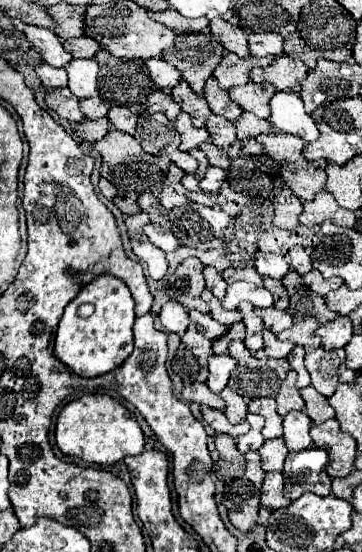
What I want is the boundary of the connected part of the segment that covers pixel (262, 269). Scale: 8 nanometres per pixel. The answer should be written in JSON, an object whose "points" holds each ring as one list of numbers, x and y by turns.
{"points":[[267,253,267,255,259,255,255,261,255,269,259,271,259,275,267,275,273,279,283,279,285,273,289,271,289,263,275,253]]}

